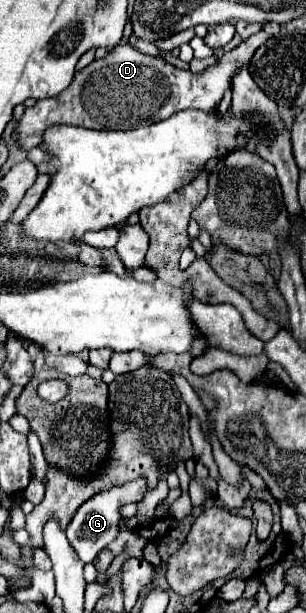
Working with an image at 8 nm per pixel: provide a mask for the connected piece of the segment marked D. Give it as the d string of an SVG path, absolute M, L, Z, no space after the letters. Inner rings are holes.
M266 31L252 35L236 49L224 53L218 59L218 65L202 71L182 71L160 57L150 57L140 53L130 45L112 47L102 59L94 59L88 67L74 75L70 89L58 93L58 97L40 99L34 107L28 107L18 121L18 145L26 151L38 147L46 129L52 125L76 125L86 129L112 129L112 131L128 131L140 125L150 125L154 121L168 119L170 115L182 109L200 109L214 111L222 101L224 93L230 89L232 75L240 69L240 65L248 65L250 57L268 39Z

